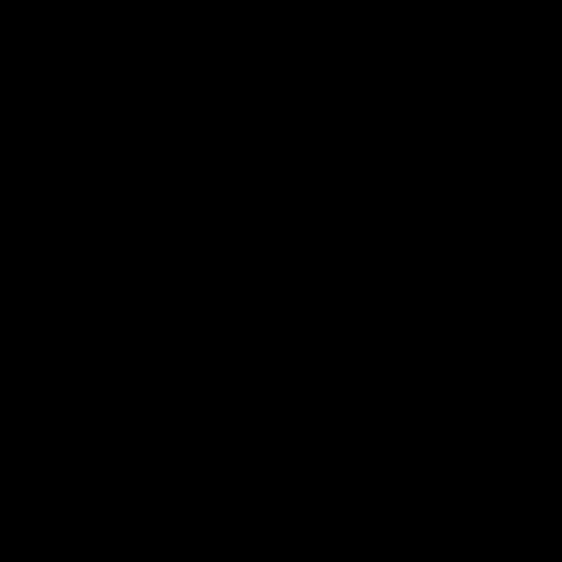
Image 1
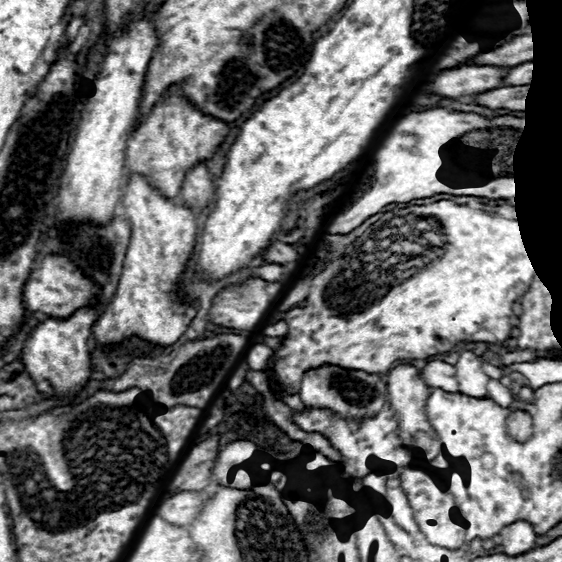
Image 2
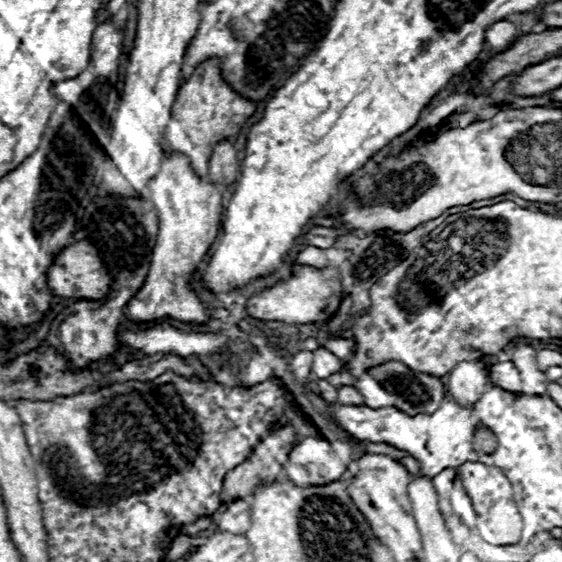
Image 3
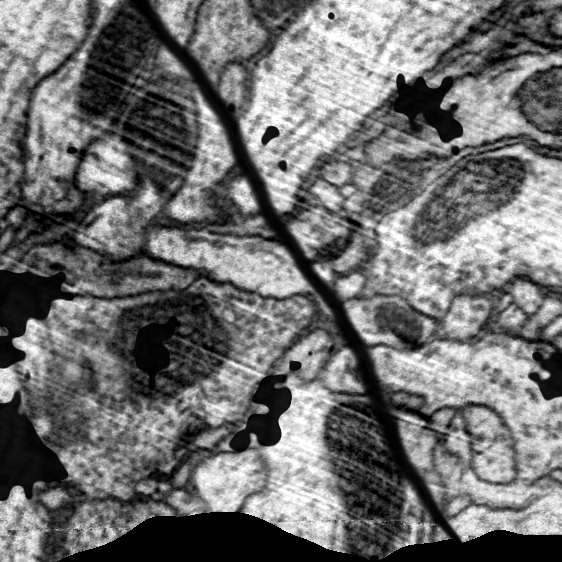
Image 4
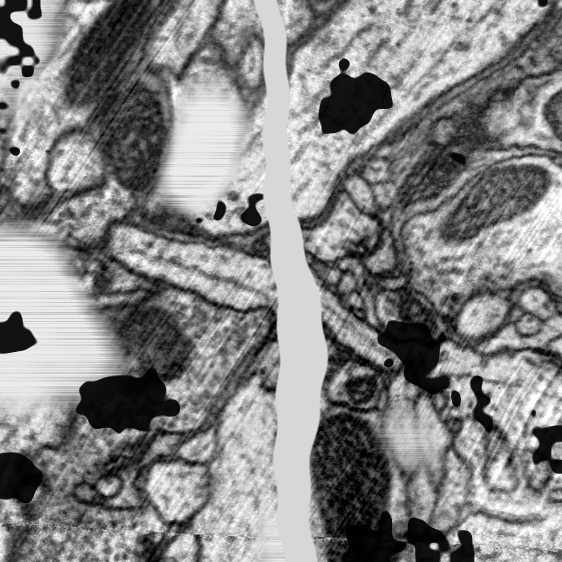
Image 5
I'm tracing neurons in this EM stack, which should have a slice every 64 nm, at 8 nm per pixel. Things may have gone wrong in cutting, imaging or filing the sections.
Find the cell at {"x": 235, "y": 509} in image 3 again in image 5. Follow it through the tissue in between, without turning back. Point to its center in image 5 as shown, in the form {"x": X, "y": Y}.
{"x": 199, "y": 449}

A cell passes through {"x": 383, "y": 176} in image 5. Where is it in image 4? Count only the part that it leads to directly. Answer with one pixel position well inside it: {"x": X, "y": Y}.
{"x": 339, "y": 174}

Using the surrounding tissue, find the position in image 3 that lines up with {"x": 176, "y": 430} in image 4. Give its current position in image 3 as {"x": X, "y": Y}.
{"x": 156, "y": 521}

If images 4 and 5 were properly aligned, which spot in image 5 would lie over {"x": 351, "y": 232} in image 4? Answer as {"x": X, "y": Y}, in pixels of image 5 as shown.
{"x": 377, "y": 231}

